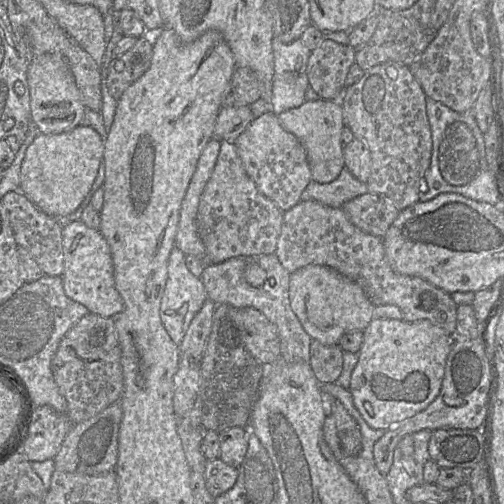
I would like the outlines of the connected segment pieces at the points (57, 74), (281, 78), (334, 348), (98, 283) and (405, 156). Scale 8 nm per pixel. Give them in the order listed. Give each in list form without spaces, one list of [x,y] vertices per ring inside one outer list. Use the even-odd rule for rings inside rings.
[[[46,53],[34,57],[29,62],[27,81],[30,90],[31,119],[39,133],[60,134],[81,126],[86,107],[70,67],[61,54]]]
[[[273,37],[272,49],[274,75],[269,111],[279,115],[306,101],[305,92],[310,87],[306,70],[311,51],[301,38],[285,44]]]
[[[312,339],[310,365],[321,384],[334,383],[343,369],[343,350],[340,345],[325,345]]]
[[[81,220],[64,223],[62,229],[65,294],[84,305],[89,312],[101,317],[113,317],[124,309],[124,301],[116,289],[114,265],[110,248],[100,231],[86,226]]]
[[[386,61],[365,70],[362,78],[345,87],[340,97],[345,125],[351,129],[354,137],[365,142],[370,150],[371,174],[367,181],[368,192],[390,198],[399,210],[419,201],[424,174],[430,165],[432,137],[426,113],[426,98],[409,66],[395,61]]]

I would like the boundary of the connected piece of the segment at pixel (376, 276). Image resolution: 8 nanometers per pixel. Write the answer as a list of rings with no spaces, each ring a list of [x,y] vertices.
[[[306,200],[299,201],[283,215],[275,254],[289,273],[311,264],[330,267],[360,285],[373,305],[396,305],[403,314],[402,320],[426,319],[447,334],[455,335],[458,305],[451,295],[423,278],[395,272],[388,262],[383,239],[356,227],[342,208]]]

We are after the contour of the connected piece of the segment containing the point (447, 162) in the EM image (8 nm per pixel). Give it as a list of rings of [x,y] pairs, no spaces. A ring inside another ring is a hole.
[[[454,122],[444,132],[438,161],[447,183],[466,185],[486,165],[484,138],[475,138],[466,124]]]

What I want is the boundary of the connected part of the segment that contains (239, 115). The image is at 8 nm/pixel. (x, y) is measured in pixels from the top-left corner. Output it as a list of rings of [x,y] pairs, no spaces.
[[[249,106],[222,108],[215,123],[214,137],[221,141],[235,142],[253,119]]]

